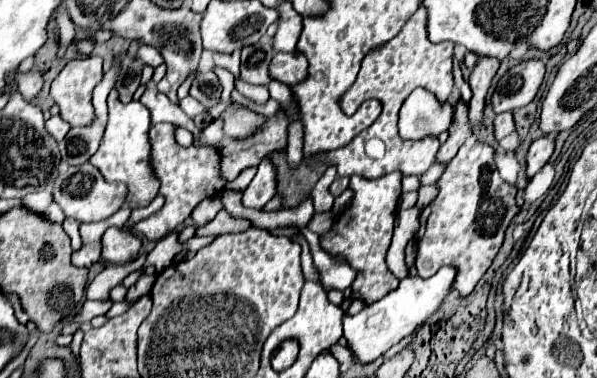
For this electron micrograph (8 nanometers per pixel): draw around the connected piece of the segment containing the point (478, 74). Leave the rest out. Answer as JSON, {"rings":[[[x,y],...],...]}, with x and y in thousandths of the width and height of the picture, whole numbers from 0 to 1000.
{"rings":[[[804,156],[801,172],[794,177],[784,220],[787,220],[787,235],[791,235],[791,262],[787,262],[787,325],[791,331],[804,331],[807,315],[811,315],[811,278],[814,278],[814,251],[817,251],[817,235],[824,225],[824,209],[831,198],[838,177],[838,161],[827,161],[827,156]]]}

